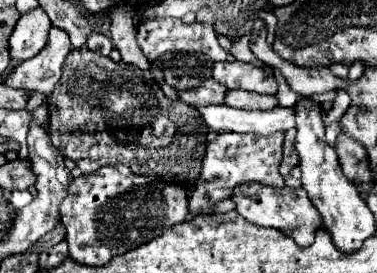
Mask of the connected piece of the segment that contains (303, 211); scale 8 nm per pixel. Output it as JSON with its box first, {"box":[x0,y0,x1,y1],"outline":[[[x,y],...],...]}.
{"box":[231,183,321,247],"outline":[[[249,183],[249,185],[239,185],[233,191],[231,201],[235,203],[237,213],[241,213],[249,223],[255,223],[261,227],[285,229],[285,233],[289,233],[293,239],[297,239],[297,243],[301,247],[311,245],[313,233],[317,231],[317,227],[321,227],[321,217],[319,217],[317,209],[313,209],[313,203],[309,201],[309,197],[305,197],[303,189],[289,189],[289,187],[277,189],[277,187]]]}

